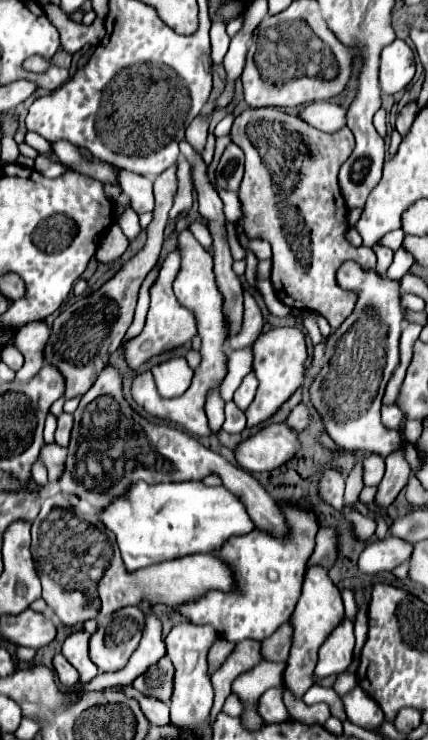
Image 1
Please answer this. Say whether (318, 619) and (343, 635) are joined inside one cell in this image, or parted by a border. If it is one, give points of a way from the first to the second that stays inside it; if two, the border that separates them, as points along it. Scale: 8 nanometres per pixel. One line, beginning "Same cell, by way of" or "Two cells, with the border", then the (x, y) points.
Two cells, with the border (316, 681), (314, 678), (314, 670), (318, 663), (319, 649), (321, 648), (321, 645), (323, 645), (323, 643), (327, 640), (327, 637), (346, 618)

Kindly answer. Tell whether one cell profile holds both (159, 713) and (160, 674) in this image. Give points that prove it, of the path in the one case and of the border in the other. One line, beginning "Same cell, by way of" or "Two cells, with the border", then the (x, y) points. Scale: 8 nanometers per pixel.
Two cells, with the border (132, 684), (132, 686), (135, 689), (137, 689), (137, 691), (140, 691), (145, 695), (157, 698), (158, 700), (164, 701), (166, 704), (168, 704)

